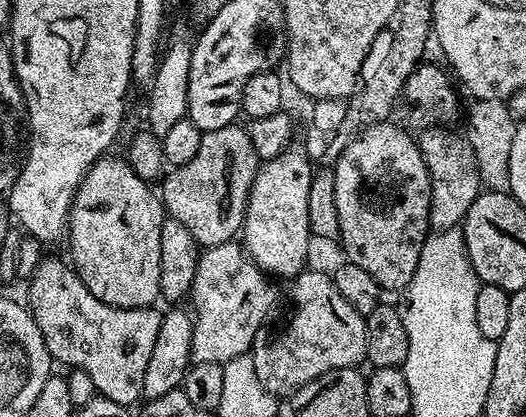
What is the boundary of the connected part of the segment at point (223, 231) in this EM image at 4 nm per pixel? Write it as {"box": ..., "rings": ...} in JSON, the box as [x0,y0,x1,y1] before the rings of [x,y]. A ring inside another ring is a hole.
{"box":[163,123,261,249],"rings":[[[234,123],[222,126],[222,130],[203,133],[198,142],[198,154],[194,154],[190,162],[175,165],[163,177],[165,213],[182,222],[182,226],[194,234],[201,249],[213,248],[233,239],[243,229],[248,195],[261,163],[254,150],[254,142],[250,142],[247,127]]]}

